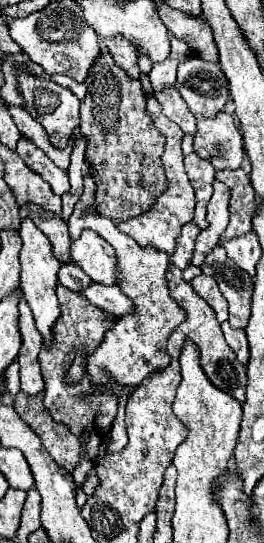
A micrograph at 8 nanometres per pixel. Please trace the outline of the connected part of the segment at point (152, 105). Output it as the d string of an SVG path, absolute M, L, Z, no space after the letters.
M148 96L146 100L146 112L148 116L154 120L154 126L160 130L160 134L166 138L166 144L164 144L164 154L162 154L162 166L164 166L164 174L168 178L168 188L154 200L154 204L140 216L136 218L130 218L126 222L120 222L118 224L118 230L132 236L138 246L154 246L156 250L162 250L166 254L174 254L174 248L176 248L176 240L180 236L180 230L184 224L188 224L192 218L194 218L194 188L190 186L188 182L188 176L186 176L186 170L184 170L184 162L182 162L182 148L180 148L180 142L184 138L184 132L170 120L162 114L158 102L154 96Z

